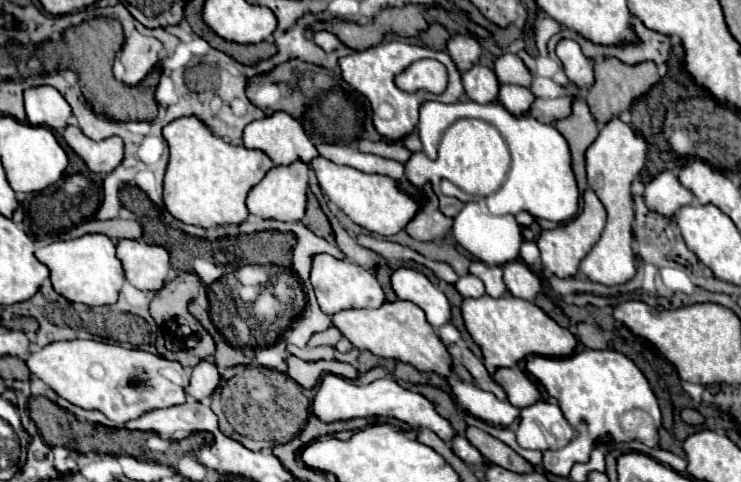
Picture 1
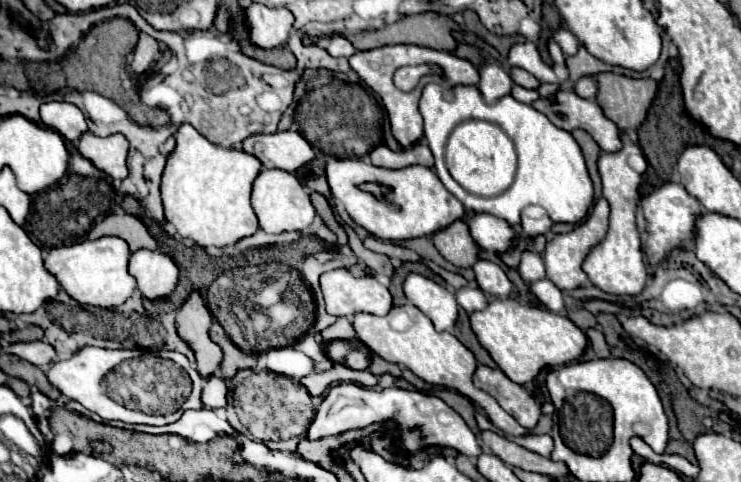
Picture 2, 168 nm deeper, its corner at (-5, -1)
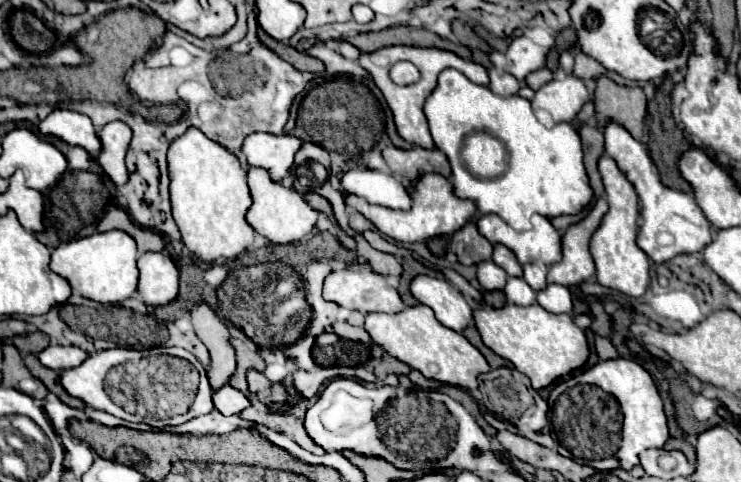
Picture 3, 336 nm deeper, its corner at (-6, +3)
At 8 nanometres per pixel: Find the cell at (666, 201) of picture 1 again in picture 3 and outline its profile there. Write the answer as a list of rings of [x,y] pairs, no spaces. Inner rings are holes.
[[[609,120],[603,126],[603,136],[605,136],[605,154],[609,154],[617,162],[617,166],[627,174],[627,178],[633,182],[641,200],[643,222],[637,234],[637,246],[655,264],[667,262],[679,254],[693,254],[703,250],[711,242],[711,222],[705,218],[695,198],[687,192],[663,186],[659,180],[659,172],[651,156],[645,152],[643,144],[635,140],[621,124],[617,124],[615,120]]]

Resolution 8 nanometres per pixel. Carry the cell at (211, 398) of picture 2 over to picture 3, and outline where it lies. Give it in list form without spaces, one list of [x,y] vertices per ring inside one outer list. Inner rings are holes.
[[[225,384],[223,388],[219,388],[219,390],[215,390],[215,394],[213,394],[213,404],[215,404],[215,408],[221,412],[221,414],[239,414],[243,408],[247,408],[251,402],[249,402],[249,398],[243,394],[243,392],[239,392],[239,390],[235,390],[233,386],[229,386],[229,384]]]

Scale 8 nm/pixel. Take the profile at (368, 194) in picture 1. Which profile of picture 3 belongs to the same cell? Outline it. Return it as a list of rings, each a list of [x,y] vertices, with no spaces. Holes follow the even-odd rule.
[[[427,172],[427,176],[419,176],[419,180],[415,180],[415,184],[407,186],[407,192],[413,200],[411,210],[401,212],[401,210],[389,210],[383,206],[371,206],[367,204],[367,200],[363,200],[361,196],[351,196],[351,194],[343,194],[345,204],[353,206],[355,210],[359,210],[367,220],[371,220],[379,232],[383,232],[385,236],[397,240],[397,242],[425,242],[433,236],[441,236],[441,234],[453,234],[455,230],[459,230],[477,210],[475,204],[471,200],[459,200],[453,194],[453,186],[447,178]]]

